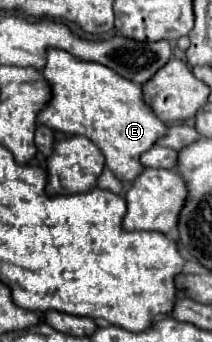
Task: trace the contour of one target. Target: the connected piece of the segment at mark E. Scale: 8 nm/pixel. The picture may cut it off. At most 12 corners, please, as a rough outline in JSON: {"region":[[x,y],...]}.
{"region":[[47,49],[37,121],[91,139],[121,181],[167,125],[139,85]]}

